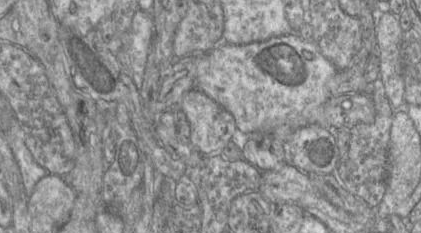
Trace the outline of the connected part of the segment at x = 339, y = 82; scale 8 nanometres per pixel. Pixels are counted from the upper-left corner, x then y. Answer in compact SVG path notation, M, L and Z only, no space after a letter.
M362 46L352 60L350 66L336 74L328 81L328 90L331 96L360 93L371 94L371 85L364 77L364 71L369 59L369 52Z

